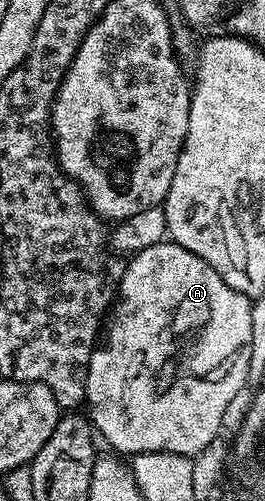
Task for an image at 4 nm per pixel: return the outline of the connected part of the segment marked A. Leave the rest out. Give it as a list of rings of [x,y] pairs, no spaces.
[[[165,242],[135,253],[125,263],[110,319],[88,363],[86,404],[92,407],[90,420],[95,431],[120,454],[173,452],[195,458],[206,450],[221,435],[221,424],[234,394],[249,383],[249,311],[249,297],[226,286],[215,267],[190,250]]]

